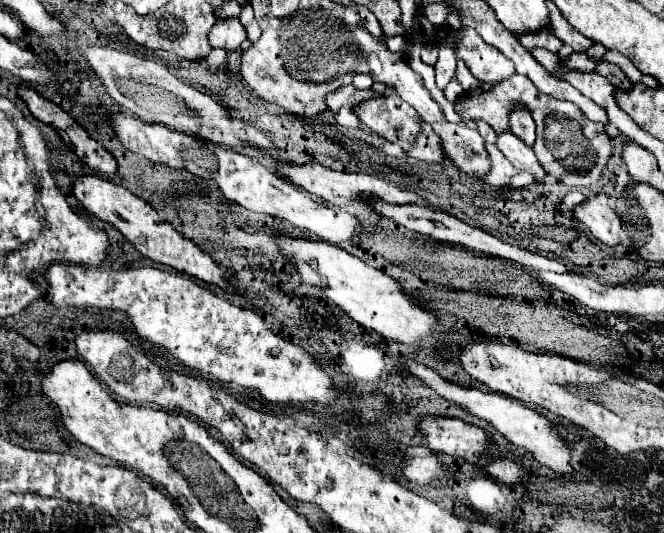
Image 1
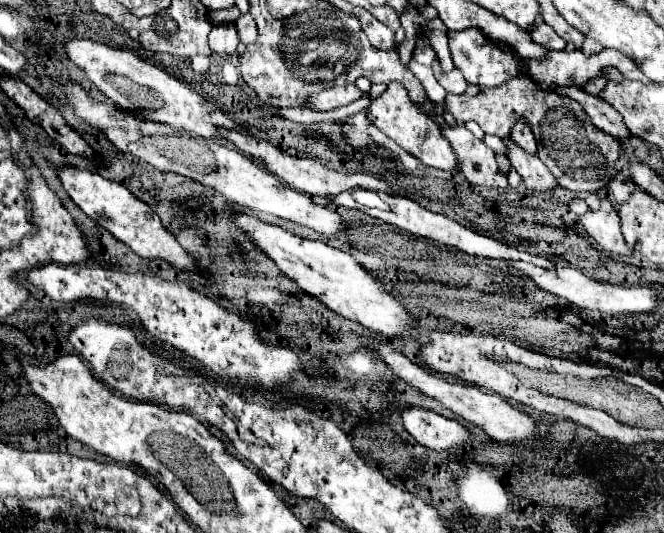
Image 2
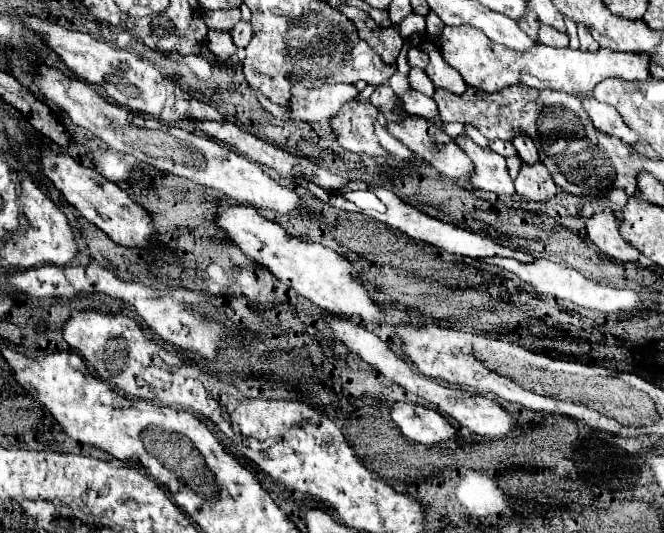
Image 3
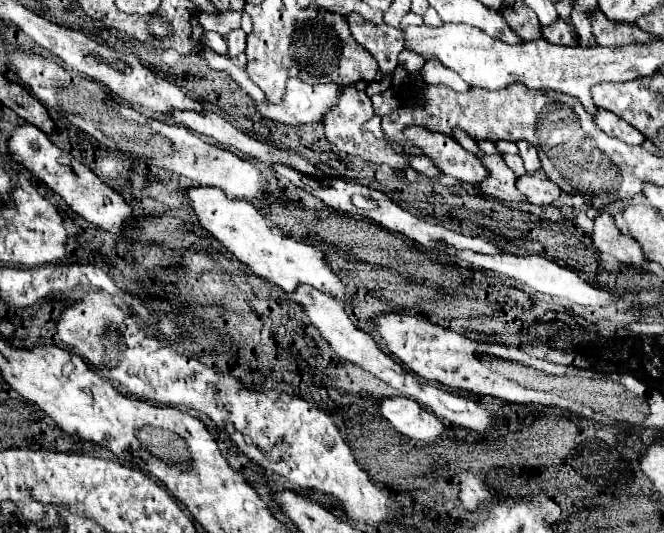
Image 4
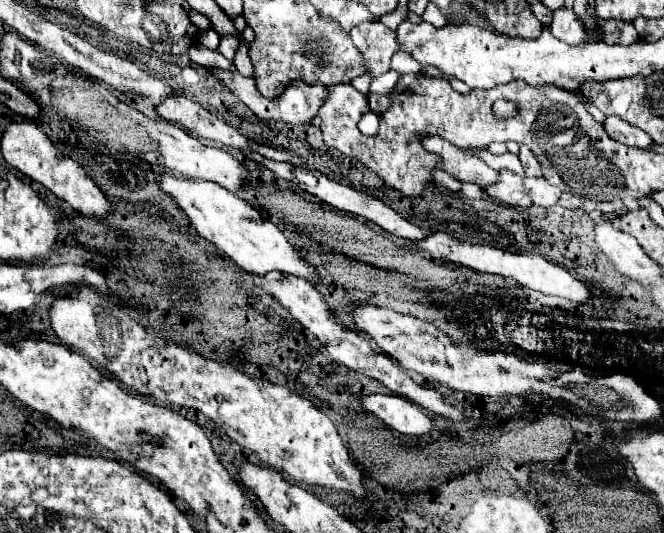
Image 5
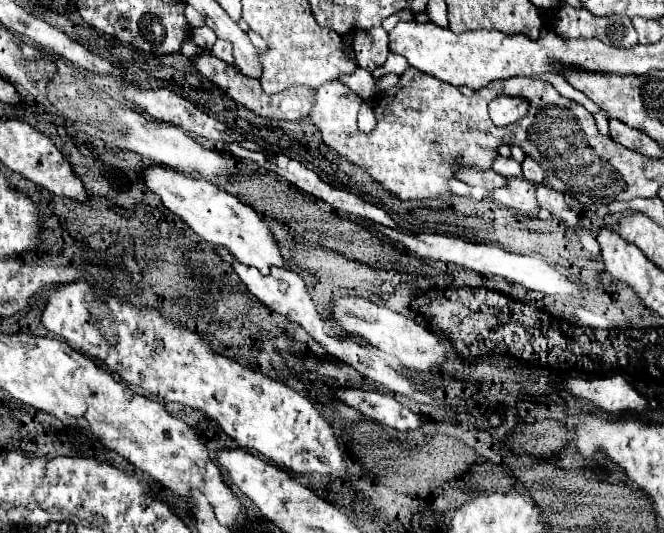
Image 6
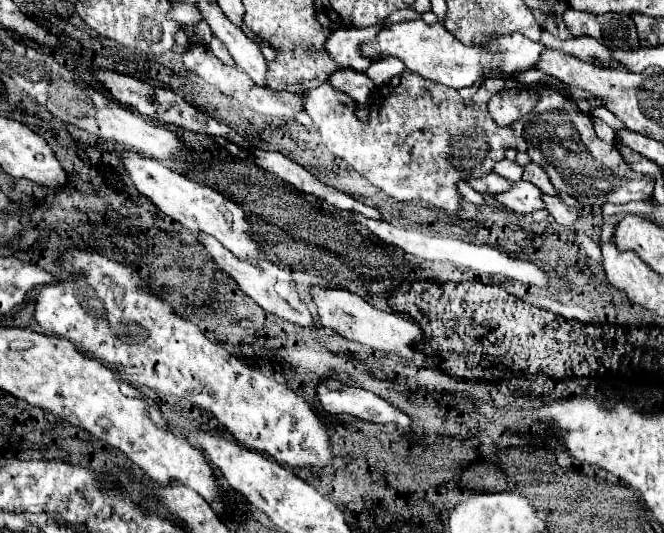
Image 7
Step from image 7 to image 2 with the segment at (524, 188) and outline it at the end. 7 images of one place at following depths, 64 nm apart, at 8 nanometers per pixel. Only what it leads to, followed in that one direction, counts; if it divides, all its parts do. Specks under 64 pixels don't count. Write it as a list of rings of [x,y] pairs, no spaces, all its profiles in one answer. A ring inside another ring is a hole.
[[[466,128],[442,130],[446,140],[458,154],[460,172],[466,176],[470,184],[486,186],[486,188],[504,188],[508,190],[508,176],[500,172],[494,150],[490,150],[482,140],[478,140]]]

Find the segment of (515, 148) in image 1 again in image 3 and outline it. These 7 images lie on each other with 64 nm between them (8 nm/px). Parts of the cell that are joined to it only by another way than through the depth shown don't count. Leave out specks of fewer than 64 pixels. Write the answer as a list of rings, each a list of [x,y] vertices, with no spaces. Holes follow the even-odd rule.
[[[538,162],[534,166],[522,164],[522,170],[520,170],[518,178],[514,180],[514,186],[520,196],[524,196],[526,200],[532,200],[532,202],[544,202],[558,194],[558,186],[554,184],[548,168],[544,168],[542,162]]]

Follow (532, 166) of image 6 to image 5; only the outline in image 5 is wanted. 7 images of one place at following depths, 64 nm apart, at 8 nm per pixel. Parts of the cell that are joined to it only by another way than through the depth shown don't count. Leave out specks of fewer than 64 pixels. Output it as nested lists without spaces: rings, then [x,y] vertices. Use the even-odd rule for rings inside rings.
[[[520,146],[520,162],[524,166],[526,176],[542,176],[540,162],[534,158],[534,154],[526,146]]]

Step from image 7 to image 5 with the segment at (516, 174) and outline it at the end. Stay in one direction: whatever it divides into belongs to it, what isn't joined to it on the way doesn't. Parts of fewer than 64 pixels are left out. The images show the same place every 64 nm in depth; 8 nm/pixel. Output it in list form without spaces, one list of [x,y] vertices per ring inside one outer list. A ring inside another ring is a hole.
[[[479,150],[477,156],[486,162],[488,166],[492,166],[494,170],[512,170],[518,176],[524,176],[524,170],[522,170],[522,164],[520,164],[518,156],[514,156],[510,152],[502,154],[502,156],[494,156],[487,150]]]

